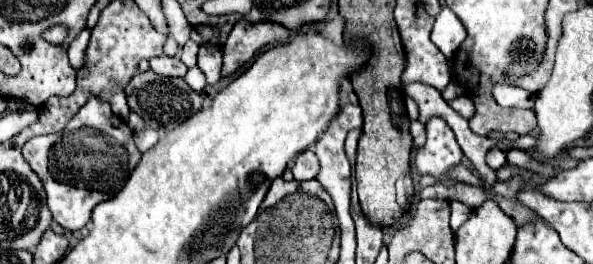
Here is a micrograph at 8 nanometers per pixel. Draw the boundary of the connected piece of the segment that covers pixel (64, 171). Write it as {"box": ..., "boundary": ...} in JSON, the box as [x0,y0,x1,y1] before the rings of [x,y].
{"box":[22,96,140,230],"boundary":[[[92,96],[80,110],[78,114],[64,126],[64,130],[46,134],[46,136],[34,136],[22,146],[22,156],[30,164],[30,168],[38,174],[40,182],[44,184],[46,190],[46,204],[54,216],[54,220],[64,228],[64,230],[82,230],[90,222],[90,214],[96,204],[106,202],[114,198],[122,186],[126,184],[130,172],[136,168],[140,162],[140,150],[134,144],[134,132],[128,128],[128,124],[114,116],[110,110],[110,104],[102,100],[100,96]]]}

